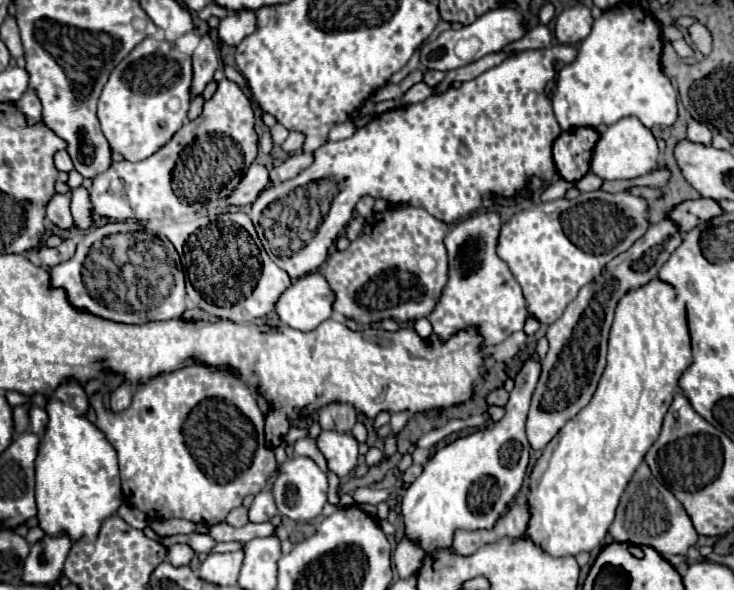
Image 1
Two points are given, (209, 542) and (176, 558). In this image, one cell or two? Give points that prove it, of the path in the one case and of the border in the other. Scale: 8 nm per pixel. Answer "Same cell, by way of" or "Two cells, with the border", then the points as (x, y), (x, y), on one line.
Two cells, with the border (168, 547), (173, 546), (177, 543), (188, 544), (188, 546), (191, 546), (197, 552), (197, 555)

